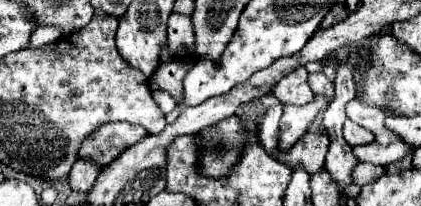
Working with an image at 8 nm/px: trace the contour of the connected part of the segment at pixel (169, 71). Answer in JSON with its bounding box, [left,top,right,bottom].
[151,59,193,103]

